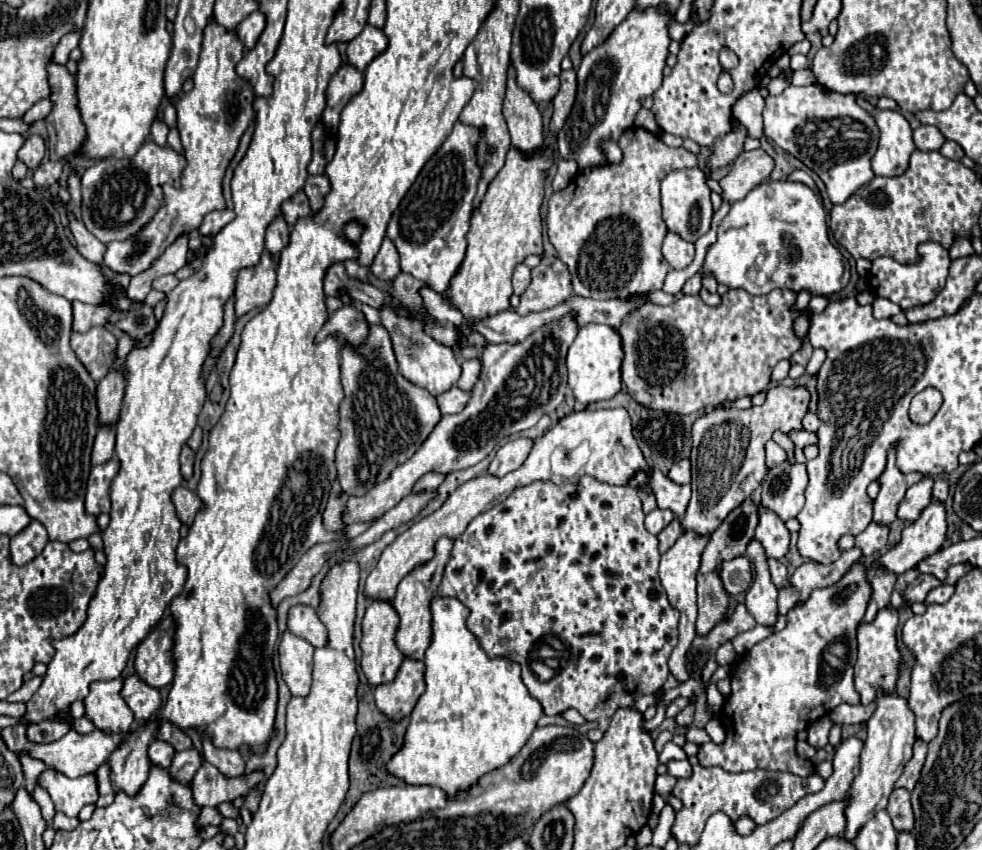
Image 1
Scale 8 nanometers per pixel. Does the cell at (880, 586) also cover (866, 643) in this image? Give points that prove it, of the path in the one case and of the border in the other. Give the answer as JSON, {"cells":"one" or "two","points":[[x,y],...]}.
{"cells":"two","points":[[863,620],[868,622],[870,620],[873,620],[874,616],[882,608],[890,606]]}

